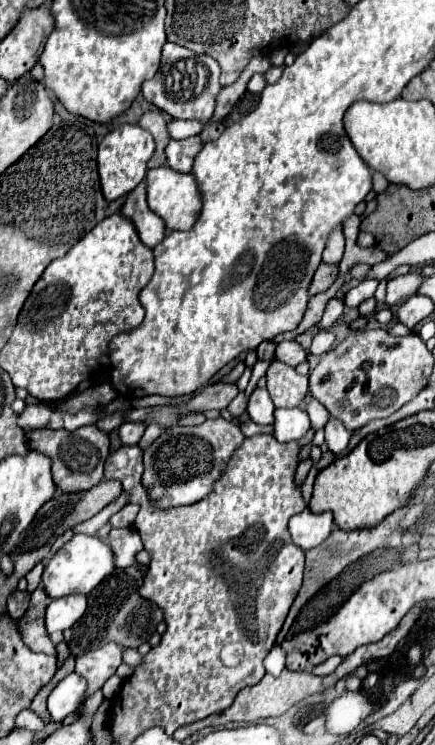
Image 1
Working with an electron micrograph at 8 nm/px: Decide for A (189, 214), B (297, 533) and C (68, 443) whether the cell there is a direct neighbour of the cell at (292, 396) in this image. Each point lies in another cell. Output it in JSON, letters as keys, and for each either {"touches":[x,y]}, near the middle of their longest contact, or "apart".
{"A":"apart","B":"apart","C":"apart"}

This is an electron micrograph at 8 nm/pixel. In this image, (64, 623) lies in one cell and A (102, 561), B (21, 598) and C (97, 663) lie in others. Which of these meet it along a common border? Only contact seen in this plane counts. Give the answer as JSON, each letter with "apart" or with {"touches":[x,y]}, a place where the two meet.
{"A":{"touches":[68,594]},"B":"apart","C":"apart"}

